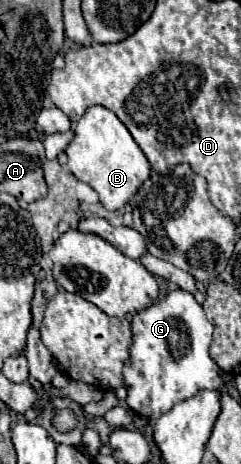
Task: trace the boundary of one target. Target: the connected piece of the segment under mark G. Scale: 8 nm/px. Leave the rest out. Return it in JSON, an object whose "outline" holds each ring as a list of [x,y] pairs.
{"outline":[[[180,288],[172,290],[164,300],[136,312],[132,332],[134,344],[124,368],[124,380],[128,388],[126,402],[136,414],[154,422],[174,404],[198,394],[204,386],[224,388],[222,370],[208,352],[212,344],[212,324],[190,292]]]}

